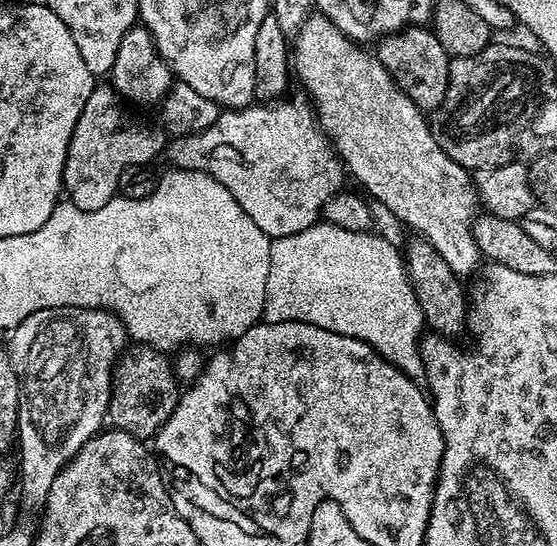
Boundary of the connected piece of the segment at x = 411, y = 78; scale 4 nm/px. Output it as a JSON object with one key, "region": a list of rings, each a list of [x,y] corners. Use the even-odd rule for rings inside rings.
{"region":[[[413,26],[405,28],[399,34],[385,36],[379,41],[374,55],[380,59],[382,66],[390,74],[392,81],[401,88],[421,110],[439,109],[446,98],[448,89],[448,62],[449,55],[438,42],[436,33],[428,26]]]}

